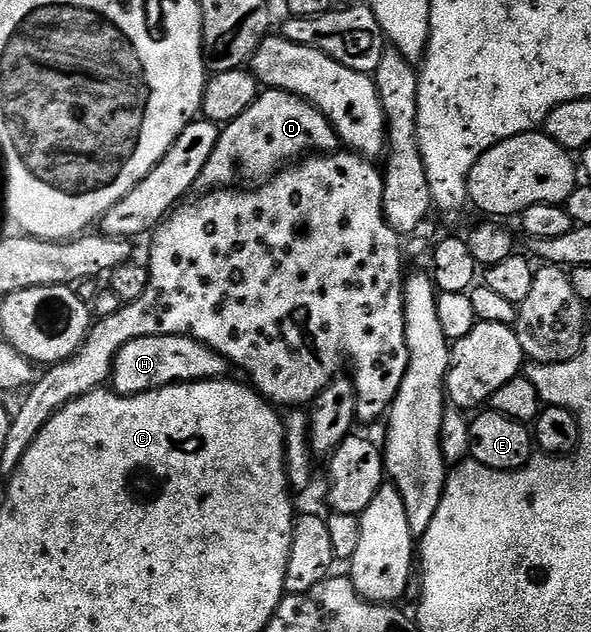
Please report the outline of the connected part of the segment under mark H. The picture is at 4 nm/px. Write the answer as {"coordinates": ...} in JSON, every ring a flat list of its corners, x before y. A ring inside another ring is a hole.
{"coordinates":[[186,334,143,336,123,346,113,362,111,386,119,394,142,394,177,382,211,382,226,377,225,357]]}

